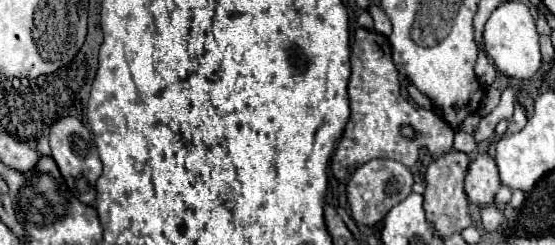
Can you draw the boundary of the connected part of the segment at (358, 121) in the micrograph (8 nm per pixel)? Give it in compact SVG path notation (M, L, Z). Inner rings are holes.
M369 29L355 31L355 41L351 47L349 107L351 107L349 121L331 157L331 171L335 179L341 183L347 183L347 175L353 175L357 167L365 165L365 161L371 159L393 159L411 169L417 163L417 153L421 147L431 145L431 153L435 157L445 155L453 149L455 131L435 113L415 107L405 97L401 97L399 73L391 59L389 39L377 31ZM403 123L409 123L415 131L419 131L419 137L413 141L401 137L399 127Z

